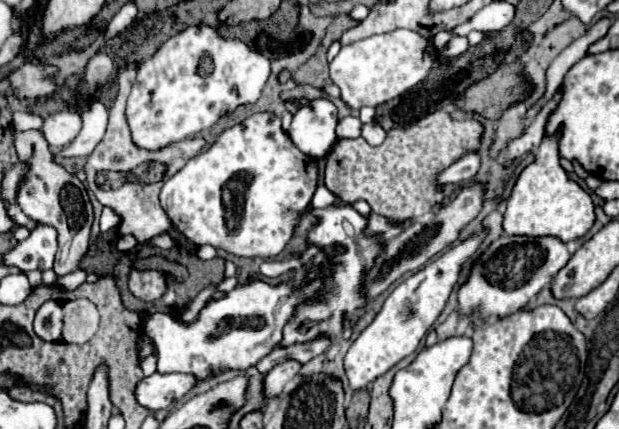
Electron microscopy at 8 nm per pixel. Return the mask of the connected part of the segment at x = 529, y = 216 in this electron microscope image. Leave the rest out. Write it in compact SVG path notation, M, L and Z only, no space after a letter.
M545 139L535 153L535 159L517 177L511 195L507 197L507 207L503 213L503 229L509 235L555 235L563 241L583 237L595 221L595 207L587 191L559 165L559 153L555 139Z

